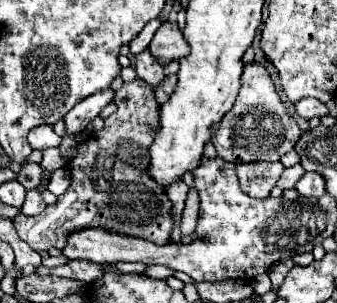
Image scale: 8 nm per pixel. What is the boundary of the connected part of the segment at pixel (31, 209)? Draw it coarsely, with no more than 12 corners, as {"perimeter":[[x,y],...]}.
{"perimeter":[[29,190],[21,212],[37,216],[45,210],[45,202],[37,190]]}

